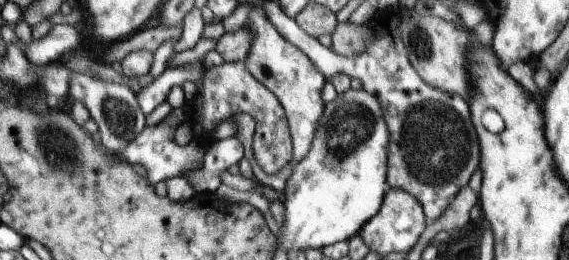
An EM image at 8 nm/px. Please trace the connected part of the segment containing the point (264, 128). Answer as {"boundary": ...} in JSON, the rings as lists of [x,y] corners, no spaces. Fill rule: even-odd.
{"boundary":[[[223,62],[218,66],[205,69],[202,91],[196,95],[192,104],[188,104],[188,108],[190,108],[188,122],[192,125],[195,136],[202,137],[204,140],[215,123],[237,113],[248,113],[254,119],[251,152],[260,169],[272,176],[285,166],[290,166],[292,143],[283,108],[277,98],[249,73],[243,62]]]}

